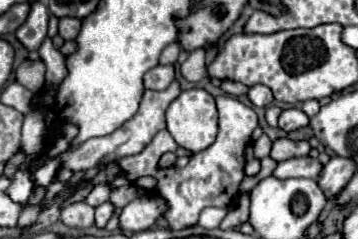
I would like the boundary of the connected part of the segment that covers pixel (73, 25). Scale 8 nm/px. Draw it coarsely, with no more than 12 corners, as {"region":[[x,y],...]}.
{"region":[[77,18],[59,20],[59,36],[75,40],[81,30]]}

